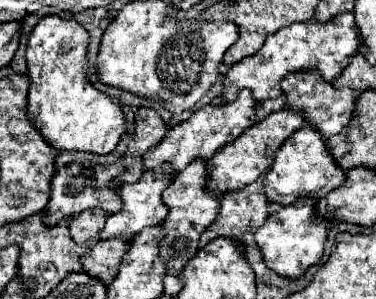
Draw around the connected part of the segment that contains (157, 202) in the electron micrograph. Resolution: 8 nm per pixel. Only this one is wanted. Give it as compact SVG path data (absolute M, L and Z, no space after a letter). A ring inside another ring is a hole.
M163 163L157 171L145 171L143 177L137 181L137 183L125 183L119 187L119 195L125 203L123 211L121 213L115 213L115 215L109 215L107 217L107 223L105 223L105 229L101 231L101 237L103 239L109 239L109 237L123 237L123 239L133 239L143 227L149 227L149 225L161 225L169 213L167 205L163 203L163 191L169 187L169 183L173 181L173 173L169 171L171 167L167 163Z

